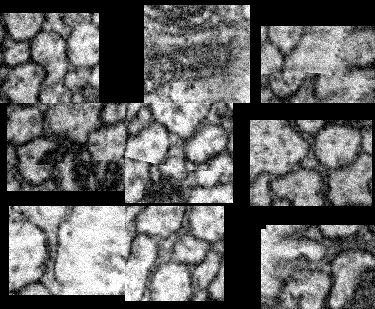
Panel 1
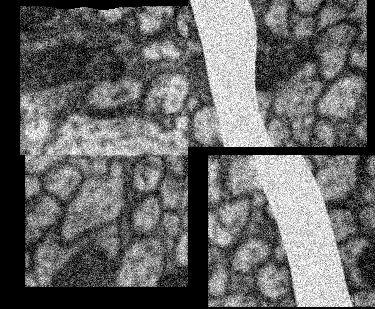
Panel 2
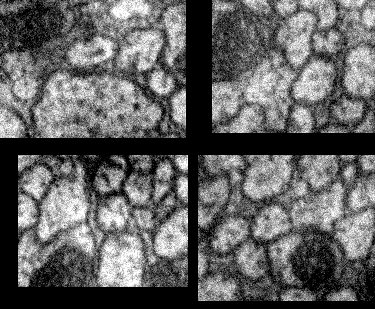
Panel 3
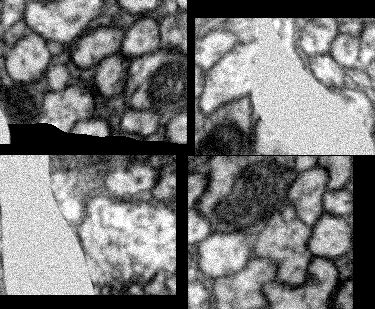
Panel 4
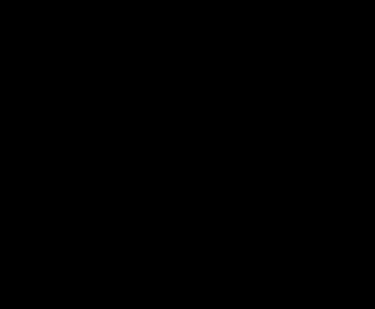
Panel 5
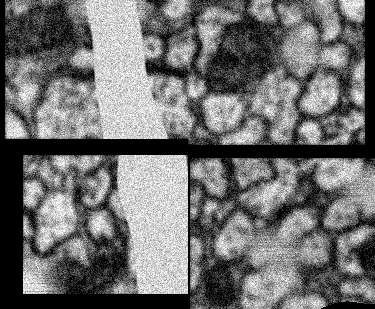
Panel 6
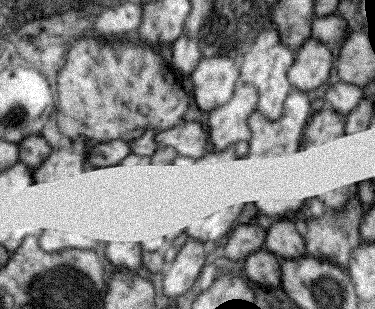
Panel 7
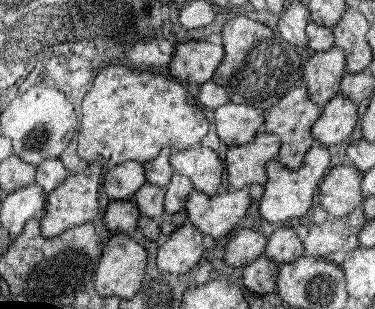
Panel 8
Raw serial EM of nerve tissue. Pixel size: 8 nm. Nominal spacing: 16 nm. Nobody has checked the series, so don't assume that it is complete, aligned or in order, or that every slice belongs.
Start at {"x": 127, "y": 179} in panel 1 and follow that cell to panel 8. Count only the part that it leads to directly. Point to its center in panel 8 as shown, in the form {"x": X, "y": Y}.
{"x": 121, "y": 270}

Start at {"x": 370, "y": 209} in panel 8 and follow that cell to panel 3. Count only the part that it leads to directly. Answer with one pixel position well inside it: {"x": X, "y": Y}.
{"x": 350, "y": 173}

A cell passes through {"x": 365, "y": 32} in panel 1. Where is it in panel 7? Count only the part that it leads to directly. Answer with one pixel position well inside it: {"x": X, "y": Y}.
{"x": 125, "y": 253}

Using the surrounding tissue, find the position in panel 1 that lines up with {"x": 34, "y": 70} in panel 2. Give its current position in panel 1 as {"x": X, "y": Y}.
{"x": 184, "y": 62}

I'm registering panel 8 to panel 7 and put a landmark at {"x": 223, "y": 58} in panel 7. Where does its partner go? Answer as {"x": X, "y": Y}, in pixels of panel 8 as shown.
{"x": 250, "y": 107}

